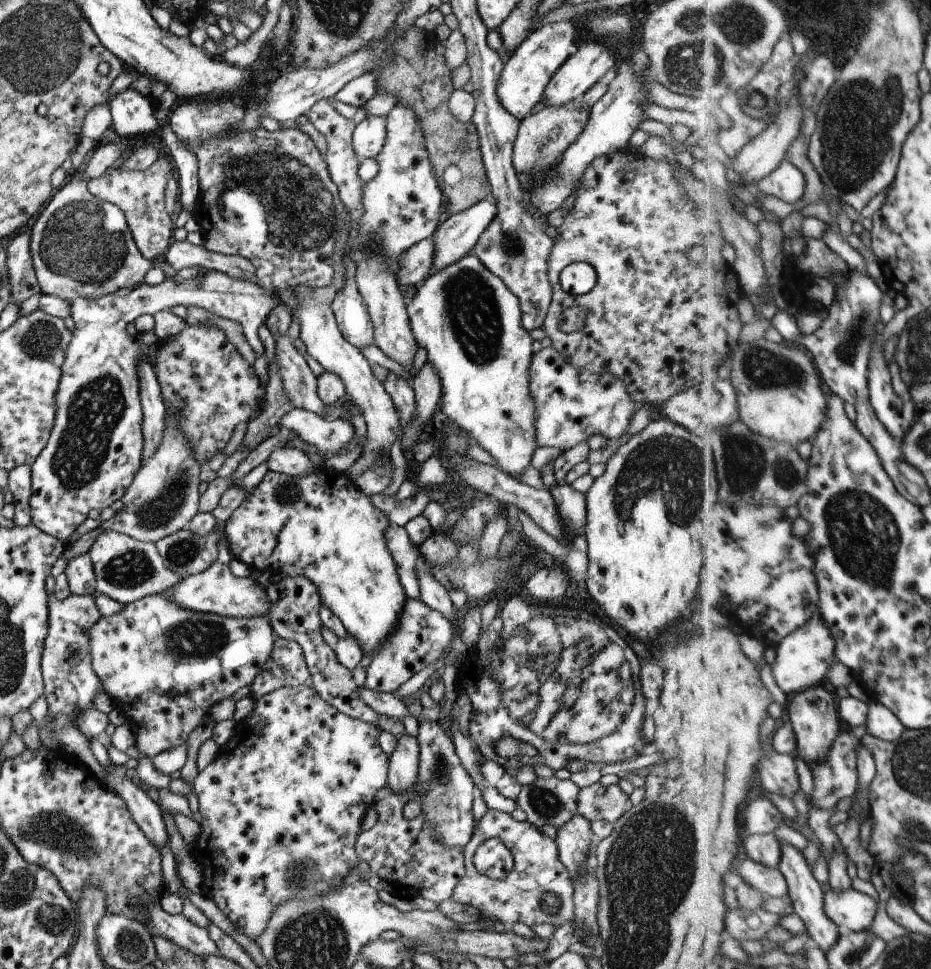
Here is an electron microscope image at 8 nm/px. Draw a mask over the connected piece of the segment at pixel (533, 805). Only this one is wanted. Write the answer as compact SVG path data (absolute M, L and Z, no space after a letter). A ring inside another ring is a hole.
M536 777L531 784L520 786L514 802L533 827L549 824L557 828L576 813L577 796L578 788L569 779Z

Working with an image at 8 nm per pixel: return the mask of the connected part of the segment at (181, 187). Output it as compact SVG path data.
M169 125L159 128L158 140L165 143L169 155L171 155L173 166L177 170L177 198L180 205L192 212L200 194L196 157L182 146L181 141L177 139Z

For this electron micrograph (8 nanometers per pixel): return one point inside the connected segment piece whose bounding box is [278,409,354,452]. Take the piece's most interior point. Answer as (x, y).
(328, 436)

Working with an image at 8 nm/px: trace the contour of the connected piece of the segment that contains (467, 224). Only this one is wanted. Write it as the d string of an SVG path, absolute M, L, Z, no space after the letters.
M491 193L441 222L431 238L434 258L430 274L470 253L481 232L496 216L497 208L498 204Z

